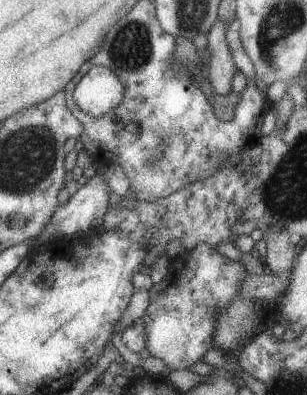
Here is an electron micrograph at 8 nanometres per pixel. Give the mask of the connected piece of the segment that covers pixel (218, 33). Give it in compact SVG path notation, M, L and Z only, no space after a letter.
M219 17L211 25L207 35L207 51L209 51L209 61L207 61L207 79L213 88L214 94L225 97L232 92L231 80L235 73L235 66L231 60L231 53L225 42L225 31L228 24L223 23Z

